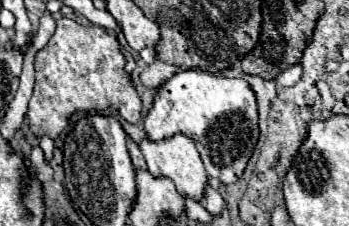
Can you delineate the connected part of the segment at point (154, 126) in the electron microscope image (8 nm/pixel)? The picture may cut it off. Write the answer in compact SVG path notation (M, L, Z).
M201 68L177 72L159 88L159 98L145 118L145 132L151 140L169 138L175 132L187 134L195 142L209 178L233 184L241 178L259 140L259 112L253 86L245 78L227 78Z

